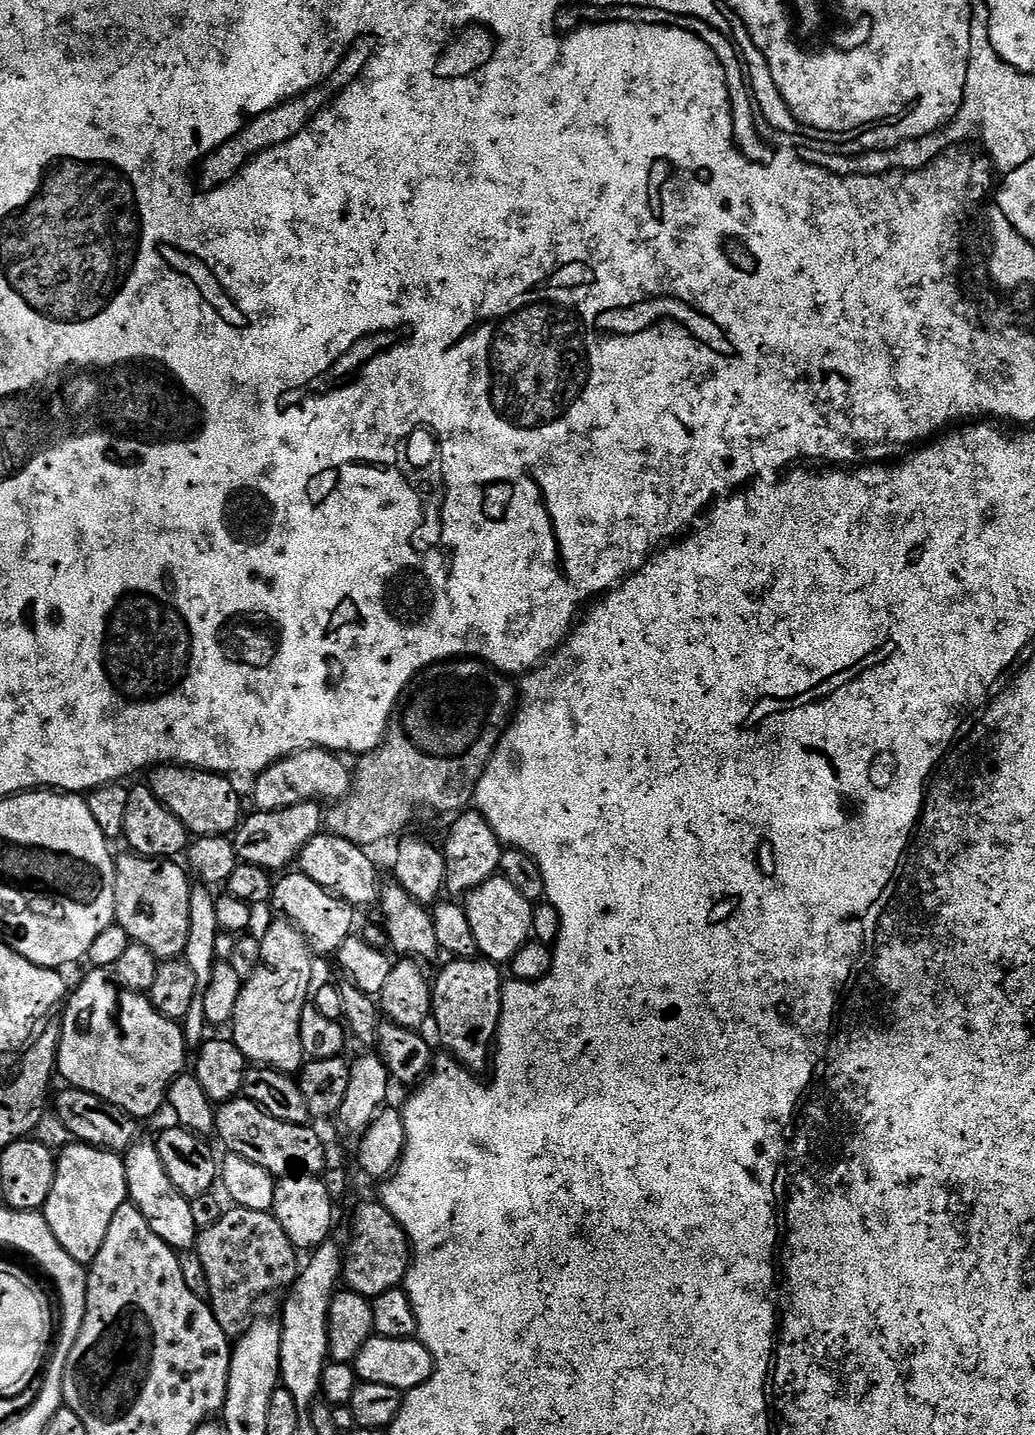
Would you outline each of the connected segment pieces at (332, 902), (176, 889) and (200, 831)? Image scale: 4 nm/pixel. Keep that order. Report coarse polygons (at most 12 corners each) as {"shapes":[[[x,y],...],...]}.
{"shapes":[[[288,870],[271,907],[317,957],[353,935],[353,905]],[[115,857],[115,923],[183,957],[193,885],[172,858]],[[179,764],[147,773],[146,786],[193,837],[242,823],[227,775]]]}

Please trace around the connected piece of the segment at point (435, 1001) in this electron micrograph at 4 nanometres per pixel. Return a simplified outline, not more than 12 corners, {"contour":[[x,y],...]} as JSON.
{"contour":[[447,961],[432,1014],[447,1055],[489,1071],[501,969]]}

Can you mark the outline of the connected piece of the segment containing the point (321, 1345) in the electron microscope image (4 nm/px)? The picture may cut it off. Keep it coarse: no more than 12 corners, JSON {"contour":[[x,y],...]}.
{"contour":[[325,1242],[283,1297],[280,1382],[321,1395],[342,1248]]}

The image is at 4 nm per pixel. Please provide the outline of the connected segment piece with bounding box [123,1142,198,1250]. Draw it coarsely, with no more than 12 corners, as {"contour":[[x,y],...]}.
{"contour":[[155,1143],[123,1153],[128,1200],[171,1248],[198,1229]]}

